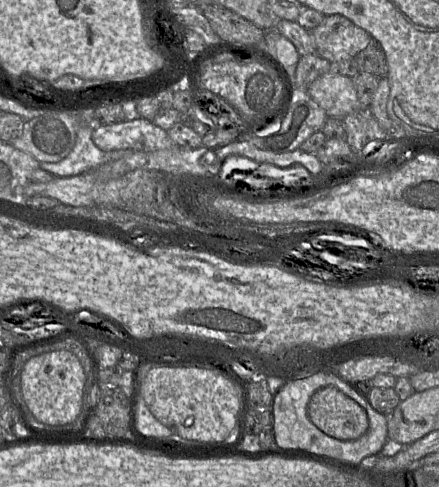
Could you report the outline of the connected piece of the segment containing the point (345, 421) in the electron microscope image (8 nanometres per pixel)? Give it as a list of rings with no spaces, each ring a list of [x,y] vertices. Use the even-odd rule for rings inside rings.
[[[334,386],[322,387],[311,396],[307,415],[319,430],[341,441],[358,439],[369,427],[365,409]]]

